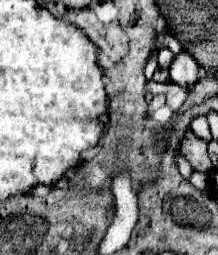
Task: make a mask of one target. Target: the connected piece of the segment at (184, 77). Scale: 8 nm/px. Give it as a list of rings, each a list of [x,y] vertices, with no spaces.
[[[186,50],[178,52],[170,64],[170,80],[178,86],[192,86],[200,80],[200,66]]]

